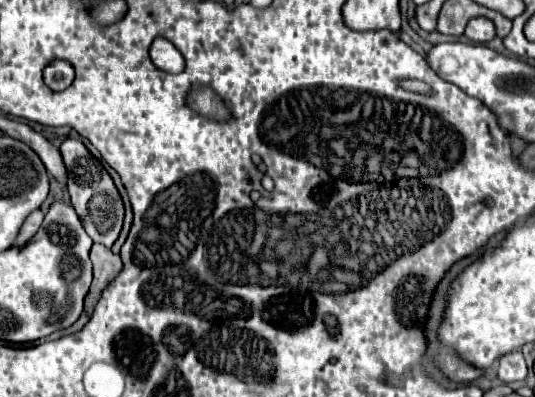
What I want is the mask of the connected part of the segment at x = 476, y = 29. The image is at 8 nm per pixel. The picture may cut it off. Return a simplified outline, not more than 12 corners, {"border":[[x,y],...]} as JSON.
{"border":[[488,18],[470,20],[464,35],[472,42],[494,38]]}

